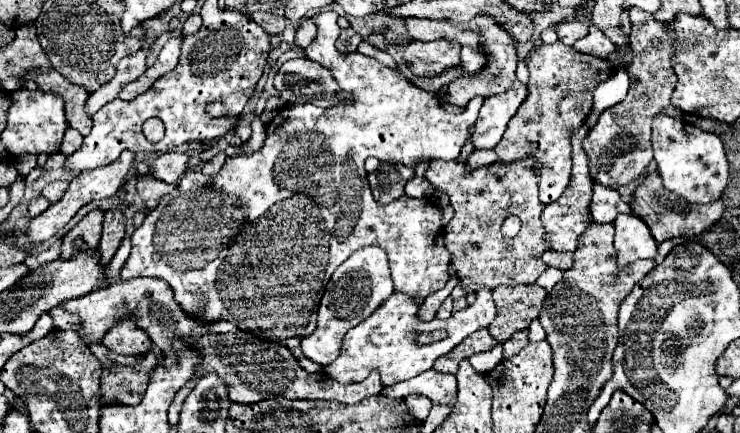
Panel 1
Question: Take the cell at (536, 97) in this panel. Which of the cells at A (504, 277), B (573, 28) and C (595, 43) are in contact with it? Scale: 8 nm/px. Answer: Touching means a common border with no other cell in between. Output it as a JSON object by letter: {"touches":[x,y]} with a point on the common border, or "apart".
{"A":{"touches":[536,172]},"B":{"touches":[565,43]},"C":{"touches":[588,53]}}

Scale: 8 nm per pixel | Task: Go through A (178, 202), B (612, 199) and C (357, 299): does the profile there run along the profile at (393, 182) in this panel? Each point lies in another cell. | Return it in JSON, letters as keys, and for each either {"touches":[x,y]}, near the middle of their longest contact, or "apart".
{"A":{"touches":[373,196]},"B":"apart","C":"apart"}

